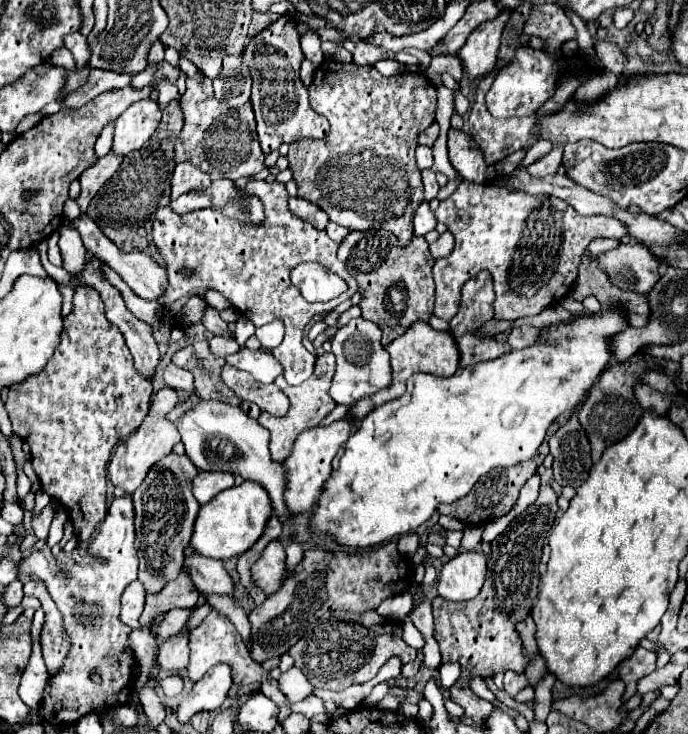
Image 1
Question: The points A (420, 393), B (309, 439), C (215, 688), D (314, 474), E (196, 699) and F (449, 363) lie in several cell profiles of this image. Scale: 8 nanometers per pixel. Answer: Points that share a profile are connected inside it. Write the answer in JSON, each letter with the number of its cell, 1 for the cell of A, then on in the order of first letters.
{"A":1,"B":2,"C":3,"D":2,"E":3,"F":4}

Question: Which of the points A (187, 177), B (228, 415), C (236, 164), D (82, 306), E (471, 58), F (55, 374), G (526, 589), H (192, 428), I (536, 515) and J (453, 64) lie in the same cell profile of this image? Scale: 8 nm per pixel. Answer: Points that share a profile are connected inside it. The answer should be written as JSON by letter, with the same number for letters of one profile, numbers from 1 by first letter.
{"A":1,"B":2,"C":3,"D":4,"E":5,"F":4,"G":6,"H":2,"I":6,"J":7}

